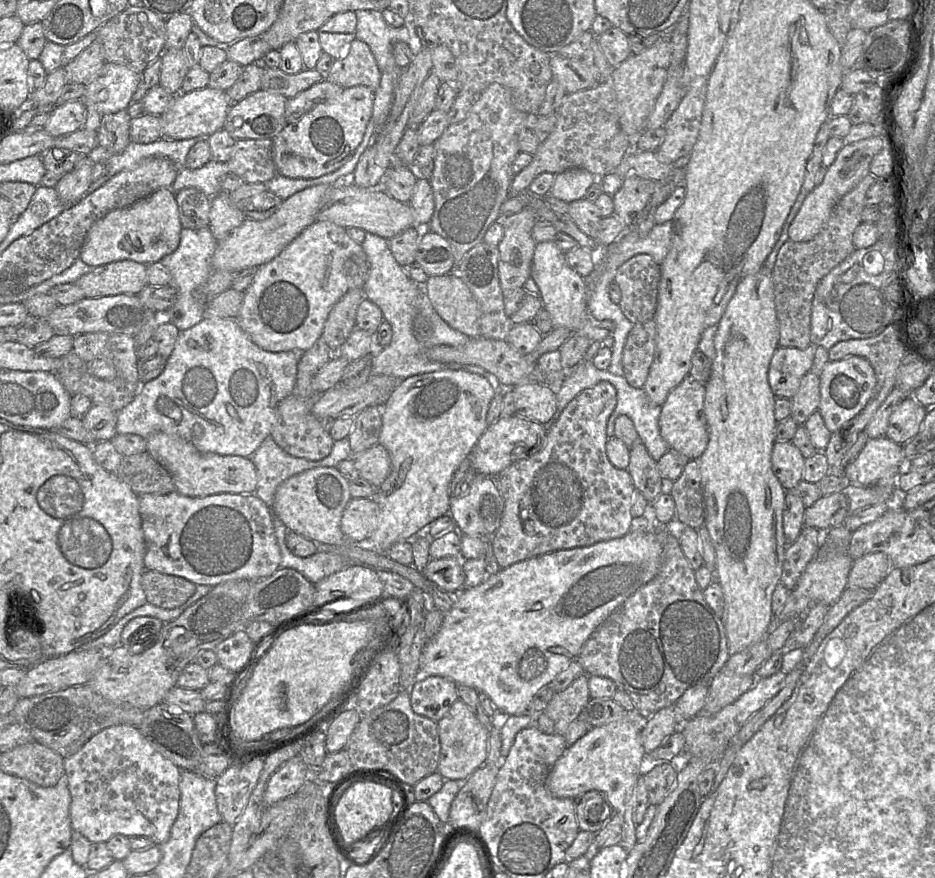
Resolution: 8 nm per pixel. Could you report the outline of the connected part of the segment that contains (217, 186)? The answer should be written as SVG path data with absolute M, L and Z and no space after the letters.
M209 160L197 169L182 168L173 182L174 193L188 187L195 187L207 197L212 198L221 191L221 178L229 173L227 162Z

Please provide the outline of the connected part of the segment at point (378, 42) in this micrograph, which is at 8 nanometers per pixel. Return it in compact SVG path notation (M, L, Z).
M358 10L356 39L365 42L375 57L381 72L399 74L399 68L393 55L393 44L398 41L412 44L407 21L401 27L388 25L379 10Z

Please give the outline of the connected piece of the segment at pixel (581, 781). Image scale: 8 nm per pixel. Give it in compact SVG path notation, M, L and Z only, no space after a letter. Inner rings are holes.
M637 710L628 711L618 721L591 728L583 737L568 746L551 768L545 786L555 798L575 799L588 791L598 791L606 796L614 814L618 815L622 826L622 845L628 852L636 845L636 824L633 820L634 791L639 777L647 766L647 756L641 741L641 732L647 719Z

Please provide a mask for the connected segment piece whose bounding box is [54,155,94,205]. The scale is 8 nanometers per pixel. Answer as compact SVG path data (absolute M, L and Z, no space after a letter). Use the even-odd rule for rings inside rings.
M84 155L71 171L58 180L54 189L65 204L73 205L84 196L91 184L93 166L94 162L90 157Z

